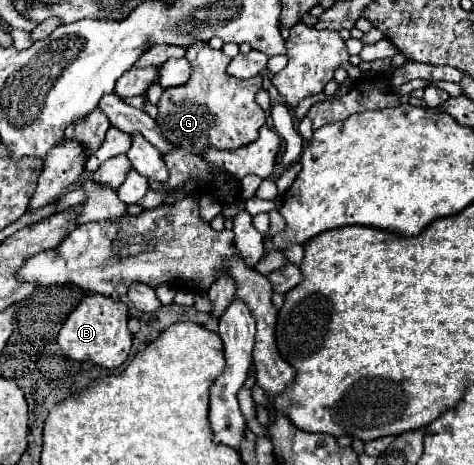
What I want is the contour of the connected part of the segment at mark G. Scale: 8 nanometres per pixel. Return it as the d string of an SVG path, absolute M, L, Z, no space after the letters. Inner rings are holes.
M194 42L186 48L186 58L192 64L192 76L186 84L178 88L168 88L158 102L158 124L174 144L180 144L178 152L164 154L164 162L170 172L170 180L166 184L150 184L152 190L170 190L184 186L188 180L198 176L210 176L212 186L208 190L220 202L234 202L238 196L238 180L226 176L218 168L208 168L202 164L202 156L198 150L204 146L214 148L240 148L258 138L260 126L266 122L266 114L256 104L256 94L262 90L262 78L254 76L250 80L238 80L226 74L226 66L230 62L222 50L210 48L208 42Z

